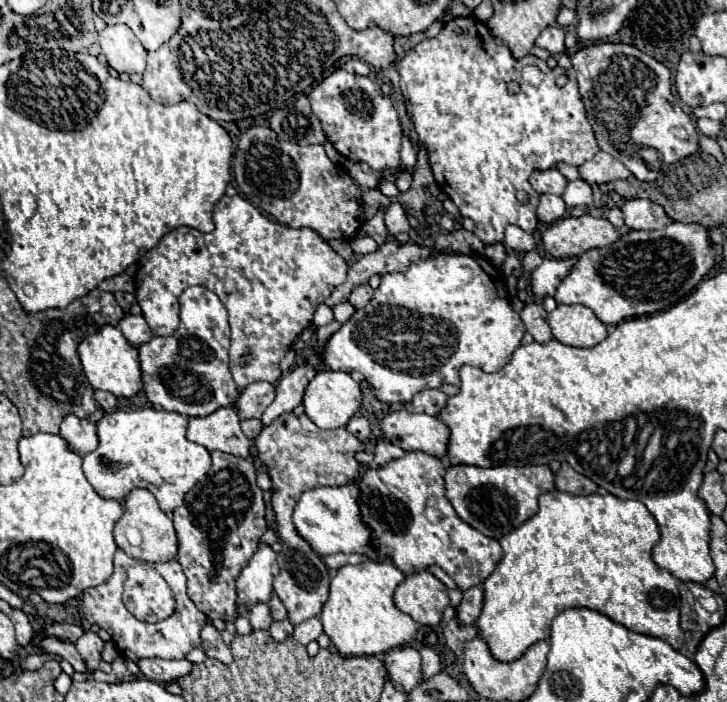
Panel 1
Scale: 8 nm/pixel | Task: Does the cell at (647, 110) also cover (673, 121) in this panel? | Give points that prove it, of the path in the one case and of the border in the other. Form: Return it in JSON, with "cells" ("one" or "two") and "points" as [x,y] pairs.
{"cells":"one","points":[[661,108]]}

